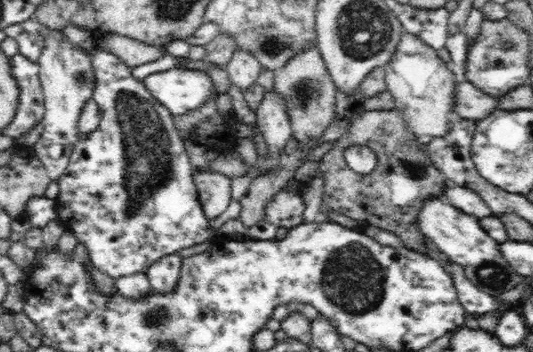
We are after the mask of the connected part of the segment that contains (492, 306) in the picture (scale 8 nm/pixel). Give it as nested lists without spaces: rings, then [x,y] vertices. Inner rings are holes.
[[[450,262],[446,265],[446,270],[451,274],[460,304],[467,314],[479,314],[480,316],[499,314],[510,307],[499,301],[497,295],[492,295],[474,286],[470,278],[465,275],[465,269],[461,265]]]

